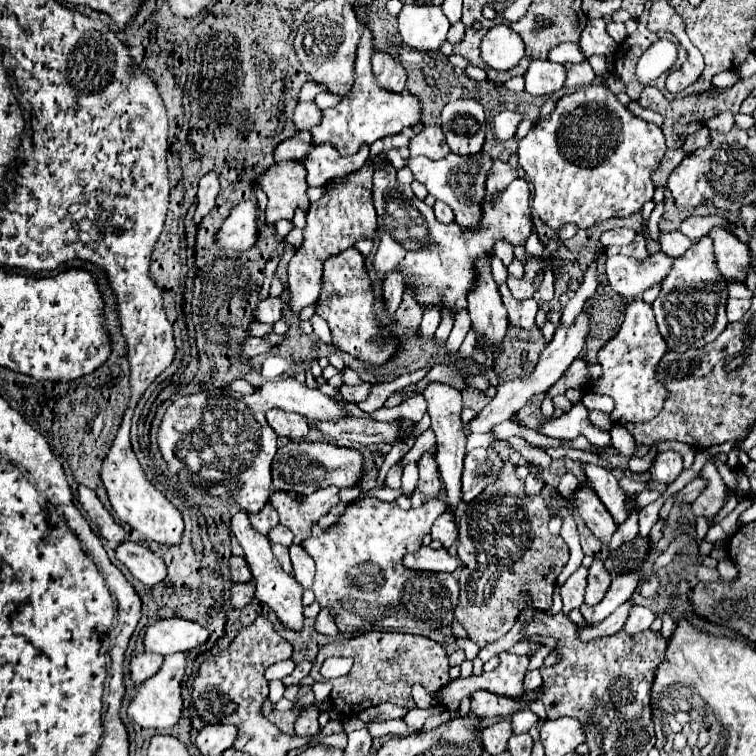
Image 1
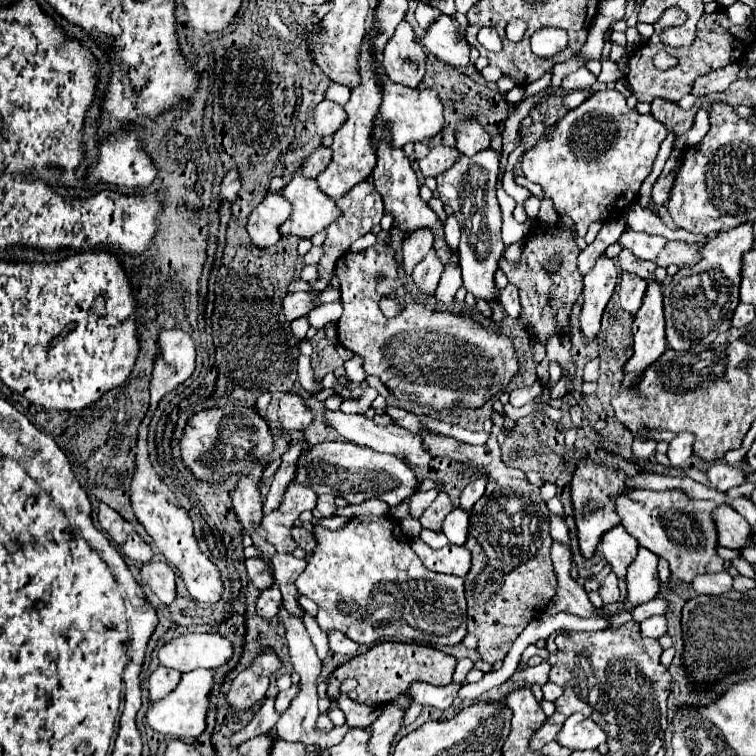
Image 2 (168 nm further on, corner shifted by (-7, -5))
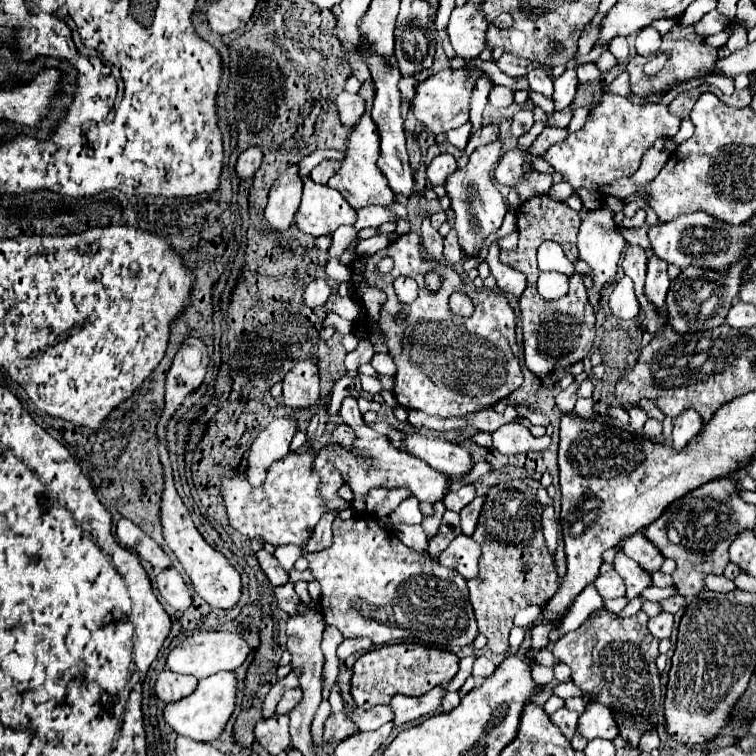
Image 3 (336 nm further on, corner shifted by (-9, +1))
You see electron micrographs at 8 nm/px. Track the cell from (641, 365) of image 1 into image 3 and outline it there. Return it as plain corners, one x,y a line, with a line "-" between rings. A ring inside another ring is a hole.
651,255
647,263
647,283
645,283
645,297
649,299
659,313
665,311
665,295
669,291
669,275
667,275
667,263
659,257

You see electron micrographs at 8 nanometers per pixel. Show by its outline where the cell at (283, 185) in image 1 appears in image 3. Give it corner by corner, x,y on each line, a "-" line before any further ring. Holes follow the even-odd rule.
303,177
303,199
295,213
295,225
303,233
313,237
329,235
339,225
353,225
355,219
355,209
339,191

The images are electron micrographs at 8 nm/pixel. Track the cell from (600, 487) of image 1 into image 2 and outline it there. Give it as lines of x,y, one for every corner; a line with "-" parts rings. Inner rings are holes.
633,489
631,493
619,495
613,501
617,505
621,525
627,529
627,533
633,535
641,547
669,561
671,575
677,581
691,583
701,573
723,571
723,559
717,555
717,527
711,517
713,509
717,507
715,501
693,499
679,489

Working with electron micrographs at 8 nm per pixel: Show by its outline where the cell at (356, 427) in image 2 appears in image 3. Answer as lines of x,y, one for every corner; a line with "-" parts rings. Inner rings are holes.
399,431
399,433
403,435
403,445
405,445
405,451
409,455
415,455
415,457
427,461
433,469
439,469
441,473
447,473
447,475
465,475
473,467
471,465
471,455
465,449
461,449
457,443
451,443
451,441
447,441
443,437
437,437
437,435
425,437
421,433
411,433
411,435
407,435
403,431

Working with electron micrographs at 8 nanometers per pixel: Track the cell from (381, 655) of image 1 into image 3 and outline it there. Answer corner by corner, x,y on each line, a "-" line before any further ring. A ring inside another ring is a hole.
395,643
379,649
367,651
353,665
351,677
351,695
361,709
369,709
373,705
389,705
391,697
401,695
425,695
437,685
449,683
459,669
459,657
445,649
425,647
417,643

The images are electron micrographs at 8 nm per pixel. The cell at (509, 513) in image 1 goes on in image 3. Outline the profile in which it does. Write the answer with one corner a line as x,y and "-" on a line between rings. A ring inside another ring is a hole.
533,477
511,479
509,487
491,487
483,503
483,513
477,521
477,529
471,535
473,541
481,545
481,557
479,575
469,579
467,585
479,633
487,637
487,647
493,653
509,655
509,631
519,609
543,605
559,589
553,557
549,555
543,539
543,505
537,499
539,487
541,483

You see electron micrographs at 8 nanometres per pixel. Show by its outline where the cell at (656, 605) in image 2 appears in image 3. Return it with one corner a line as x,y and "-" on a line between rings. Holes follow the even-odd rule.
673,595
673,597
659,601
659,605
664,612
675,614
681,607
685,607
685,601
683,601
681,595

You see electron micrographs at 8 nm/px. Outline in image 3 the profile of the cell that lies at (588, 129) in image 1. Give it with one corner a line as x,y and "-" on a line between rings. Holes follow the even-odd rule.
605,93
601,103
587,115
585,125
579,131
569,133
563,143
555,143
547,149
543,159
563,175
563,181
567,181
573,191
579,191
581,187
601,189
621,177
633,175
647,149
653,147
657,139
675,137
679,123
681,119
673,117
663,103
633,105
621,95

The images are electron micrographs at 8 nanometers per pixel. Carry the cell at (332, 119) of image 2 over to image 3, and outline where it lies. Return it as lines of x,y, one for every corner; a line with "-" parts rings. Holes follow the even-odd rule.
341,93
337,99
335,99
335,105
337,105
337,115
339,115
339,121
347,127
355,125
361,117
361,113
365,111
365,103
359,95
351,95
351,93

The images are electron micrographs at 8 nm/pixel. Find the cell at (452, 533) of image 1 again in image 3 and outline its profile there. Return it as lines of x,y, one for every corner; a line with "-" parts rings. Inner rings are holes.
475,497
467,507
463,507
459,511
459,515
461,515
461,533
463,535
473,535
475,525
477,525
477,517
481,513
483,501
485,501
485,497

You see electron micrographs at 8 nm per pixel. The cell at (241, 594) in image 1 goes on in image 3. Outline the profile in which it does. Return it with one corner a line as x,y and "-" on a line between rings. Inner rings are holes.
287,583
283,587
275,587
275,601
277,601
277,607
287,611
289,615
295,613
297,605
301,603
301,599
297,597
297,593
293,591
293,583

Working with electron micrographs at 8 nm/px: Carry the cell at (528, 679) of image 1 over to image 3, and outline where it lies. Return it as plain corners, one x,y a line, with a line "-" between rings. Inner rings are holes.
567,681
567,683
557,683
555,689
553,689
553,693
555,693
557,697
561,697
561,699
567,699
567,697
583,697
583,691
581,691
575,683
571,683
571,681

